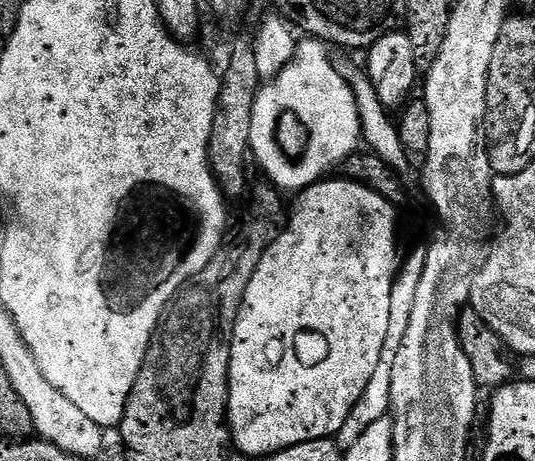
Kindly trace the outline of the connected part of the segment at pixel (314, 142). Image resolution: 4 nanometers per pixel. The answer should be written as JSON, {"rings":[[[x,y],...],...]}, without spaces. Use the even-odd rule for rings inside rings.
{"rings":[[[319,39],[301,40],[288,65],[276,77],[265,80],[256,93],[248,144],[251,156],[256,156],[261,171],[273,181],[269,182],[277,190],[307,189],[321,180],[331,165],[339,166],[361,148],[361,125],[354,91],[340,72],[337,62],[332,62],[328,49],[329,46]]]}

